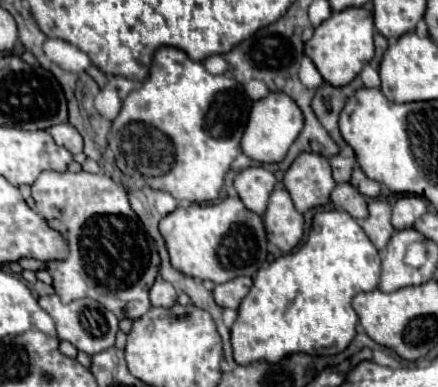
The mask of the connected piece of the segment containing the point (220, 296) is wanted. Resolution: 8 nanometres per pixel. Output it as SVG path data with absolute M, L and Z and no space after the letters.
M240 276L240 278L234 278L234 280L230 280L230 282L218 284L218 286L214 288L214 300L216 300L216 304L222 306L222 308L238 310L242 298L248 294L250 288L252 288L252 278Z

